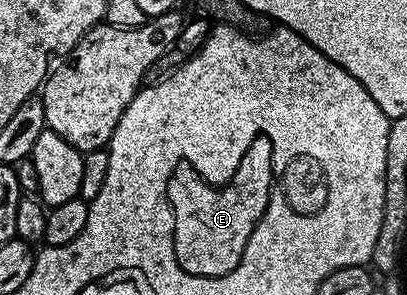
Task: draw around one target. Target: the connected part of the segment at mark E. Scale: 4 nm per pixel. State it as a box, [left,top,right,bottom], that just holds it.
[167,135,274,278]

